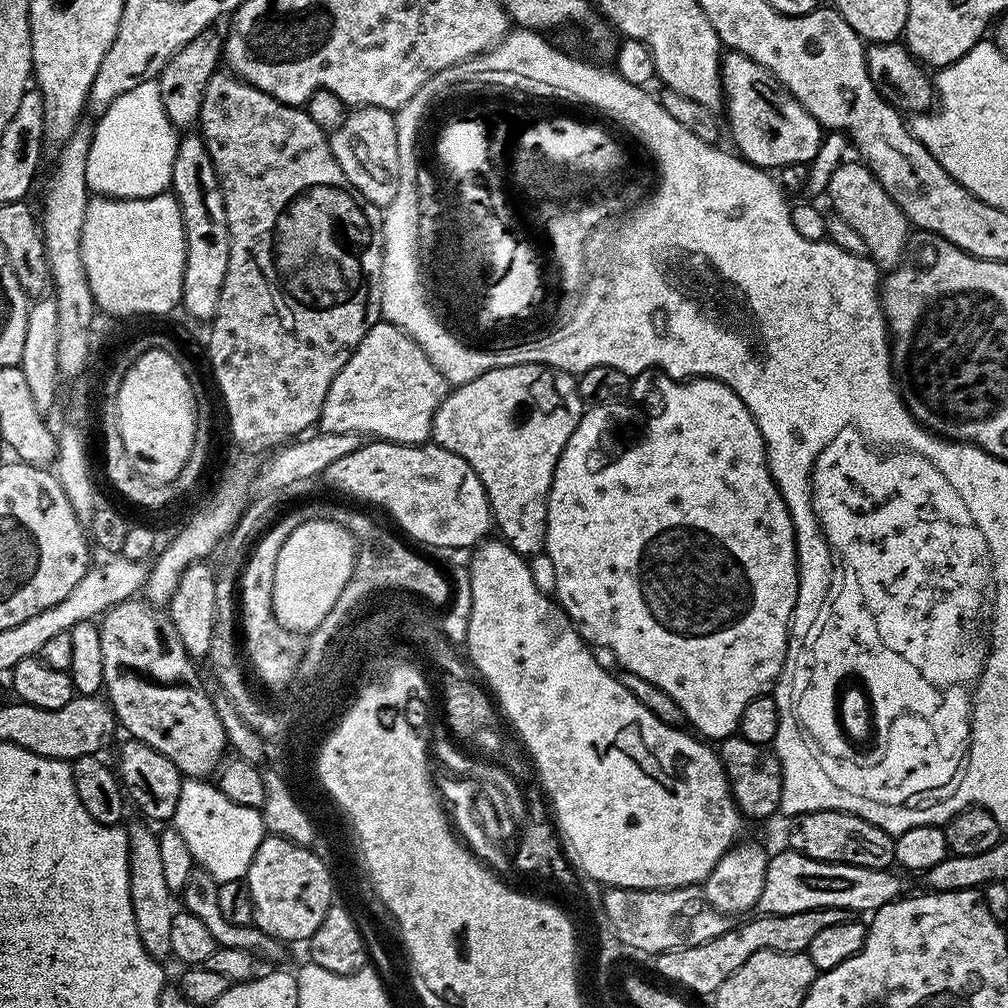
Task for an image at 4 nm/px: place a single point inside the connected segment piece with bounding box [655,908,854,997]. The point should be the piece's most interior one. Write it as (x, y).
(702, 969)

